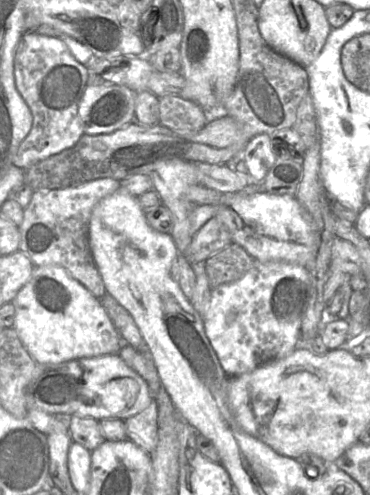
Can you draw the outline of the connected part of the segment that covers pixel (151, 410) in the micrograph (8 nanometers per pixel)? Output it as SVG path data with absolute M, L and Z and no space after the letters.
M156 401L138 414L124 420L127 439L148 453L154 451L158 443L158 409Z

